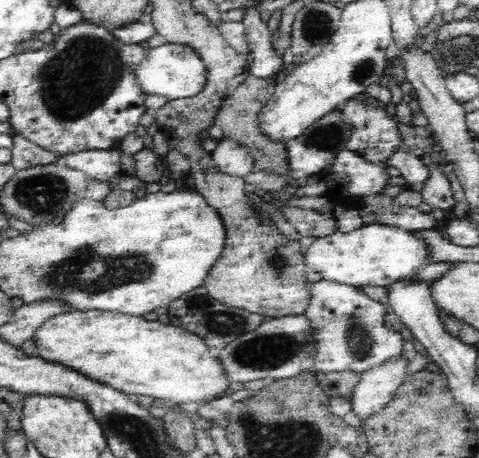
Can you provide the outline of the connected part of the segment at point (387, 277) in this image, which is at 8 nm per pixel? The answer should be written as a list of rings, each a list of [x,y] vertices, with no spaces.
[[[376,223],[361,226],[348,233],[339,231],[333,235],[315,238],[307,251],[302,253],[302,263],[307,273],[315,277],[321,275],[321,280],[357,287],[386,287],[398,277],[419,270],[428,263],[427,258],[426,245],[411,231]]]

